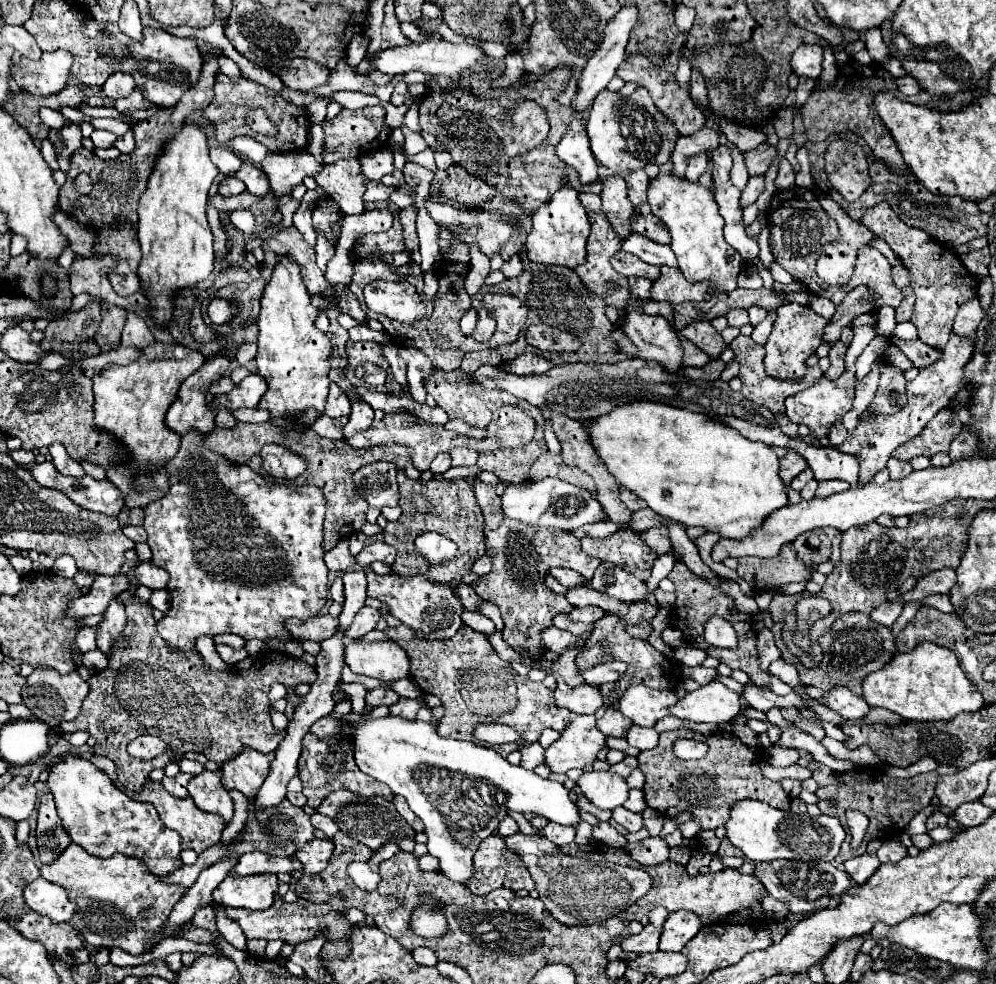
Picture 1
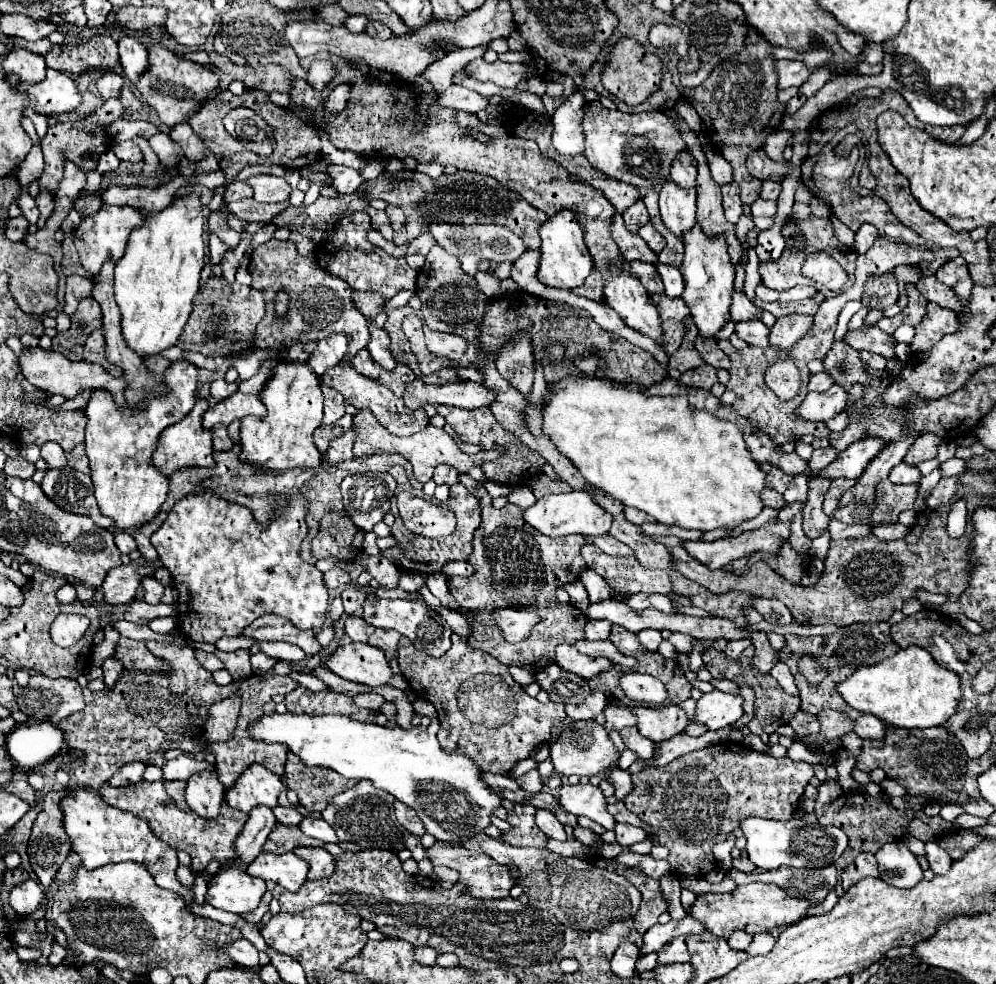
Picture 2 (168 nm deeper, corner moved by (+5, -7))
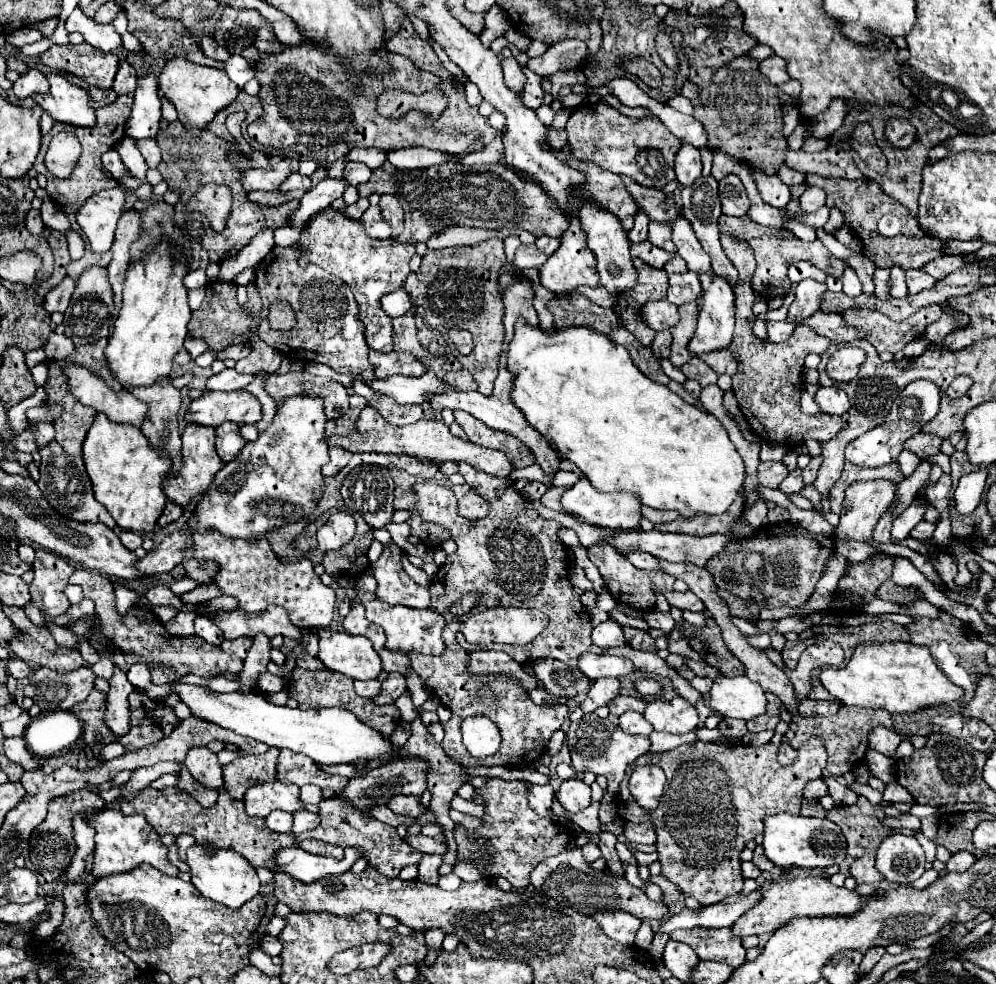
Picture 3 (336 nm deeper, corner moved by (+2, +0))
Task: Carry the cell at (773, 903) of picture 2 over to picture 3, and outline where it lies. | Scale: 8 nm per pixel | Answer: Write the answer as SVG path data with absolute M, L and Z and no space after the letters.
M809 876L809 878L799 878L799 880L777 880L777 882L763 882L765 900L751 908L737 924L733 924L733 934L743 938L751 934L765 934L765 932L775 932L789 924L797 916L853 916L861 910L865 898L853 890L847 890L845 886L835 886L831 884L829 878L825 876Z

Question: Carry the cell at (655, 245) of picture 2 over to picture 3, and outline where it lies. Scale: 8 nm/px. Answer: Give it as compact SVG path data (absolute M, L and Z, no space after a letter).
M649 222L649 242L667 252L675 252L675 244L671 240L671 226Z

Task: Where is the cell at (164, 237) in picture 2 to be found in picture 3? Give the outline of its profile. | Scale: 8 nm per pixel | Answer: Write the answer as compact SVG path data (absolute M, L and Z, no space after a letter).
M161 240L145 260L129 264L127 268L123 304L105 348L111 376L117 378L125 390L151 386L157 380L169 376L173 358L183 348L183 340L187 336L191 310L187 304L187 288L183 286L183 276L189 272L189 256L181 254L181 260L171 262L169 250L169 240Z

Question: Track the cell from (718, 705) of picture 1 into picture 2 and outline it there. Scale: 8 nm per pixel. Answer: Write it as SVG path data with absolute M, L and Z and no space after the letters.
M724 691L704 693L696 703L694 723L704 725L708 731L718 731L726 725L736 723L742 717L742 697Z

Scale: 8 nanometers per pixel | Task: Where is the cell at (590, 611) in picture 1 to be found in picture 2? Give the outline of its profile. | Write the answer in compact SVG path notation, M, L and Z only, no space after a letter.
M588 619L586 627L584 627L584 637L586 639L608 639L612 623L610 621L594 621Z

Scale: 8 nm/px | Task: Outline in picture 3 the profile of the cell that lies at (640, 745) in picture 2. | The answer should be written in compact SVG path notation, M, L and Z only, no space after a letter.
M633 710L619 716L619 728L623 728L625 734L641 734L641 736L649 736L653 732L653 726L643 718L643 714Z

